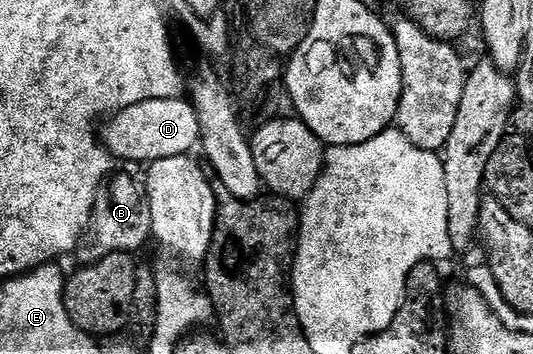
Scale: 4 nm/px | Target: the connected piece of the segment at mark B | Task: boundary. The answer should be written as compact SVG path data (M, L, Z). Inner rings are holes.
M120 172L109 177L106 185L97 194L88 231L80 239L74 254L75 257L80 257L81 267L92 266L95 262L106 260L115 254L137 252L136 250L142 249L151 238L152 221L145 191L140 184L130 180L127 173Z

